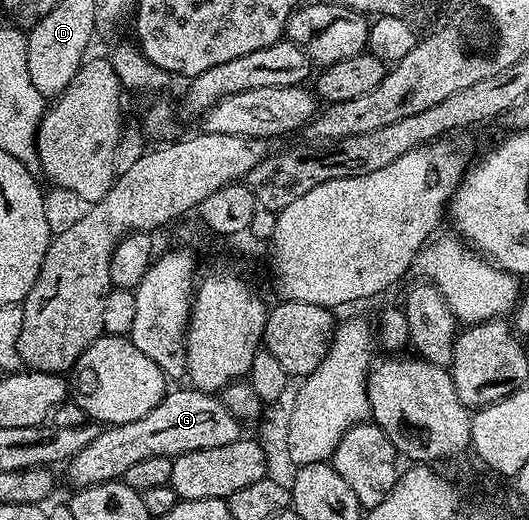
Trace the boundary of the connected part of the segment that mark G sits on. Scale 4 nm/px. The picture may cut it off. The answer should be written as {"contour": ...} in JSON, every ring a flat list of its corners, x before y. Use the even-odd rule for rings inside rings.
{"contour":[[184,386,168,391,162,402,145,418,137,418,137,422,125,422,104,427,66,465,65,471,69,479,75,483,76,489,88,488,91,484,104,484,110,480,120,479,129,466,134,466,144,458,154,456,170,456,172,458,192,452,193,450,209,450,209,446,229,446,229,442,240,439,241,422,229,414,218,395,201,392,198,388]]}

